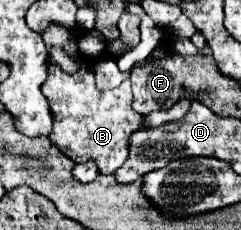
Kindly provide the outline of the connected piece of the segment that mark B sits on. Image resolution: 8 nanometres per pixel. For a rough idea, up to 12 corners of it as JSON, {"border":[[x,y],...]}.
{"border":[[91,61],[51,65],[43,95],[51,143],[115,173],[145,117],[131,81],[101,93]]}

